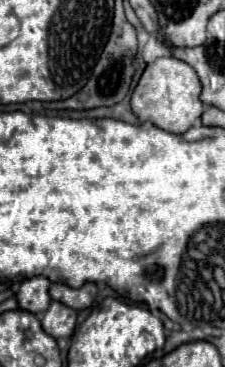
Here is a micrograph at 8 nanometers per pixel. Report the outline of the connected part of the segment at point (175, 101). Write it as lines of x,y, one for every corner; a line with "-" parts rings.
163,56
149,64
141,74
131,96
131,110
139,118
139,122
151,122
153,126
171,134
185,134
203,114
199,94
201,84
197,72
187,62
175,56

